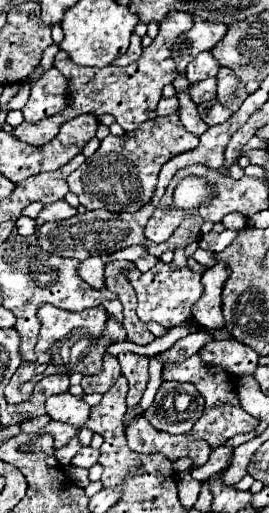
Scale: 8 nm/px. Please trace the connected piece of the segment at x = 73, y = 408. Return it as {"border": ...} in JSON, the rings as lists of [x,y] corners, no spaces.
{"border":[[[65,392],[65,394],[51,396],[45,402],[45,410],[51,420],[59,420],[81,430],[89,420],[91,406],[81,396],[71,396],[69,392]]]}

